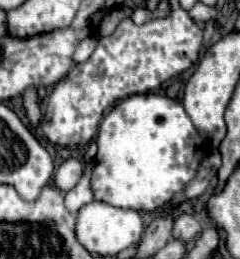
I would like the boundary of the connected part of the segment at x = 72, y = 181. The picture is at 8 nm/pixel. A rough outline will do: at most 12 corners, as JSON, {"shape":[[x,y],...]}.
{"shape":[[67,159],[55,171],[53,181],[69,191],[83,175],[77,159]]}

